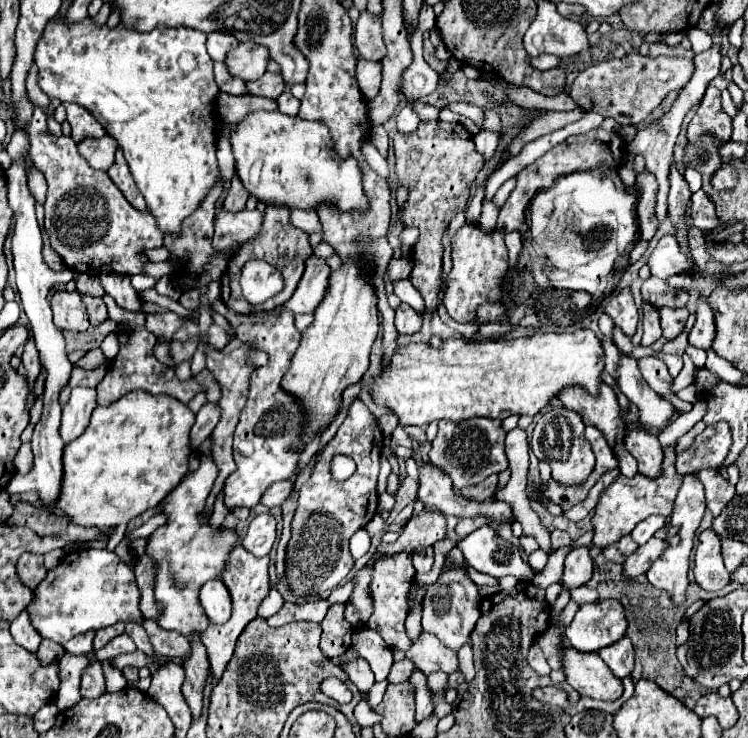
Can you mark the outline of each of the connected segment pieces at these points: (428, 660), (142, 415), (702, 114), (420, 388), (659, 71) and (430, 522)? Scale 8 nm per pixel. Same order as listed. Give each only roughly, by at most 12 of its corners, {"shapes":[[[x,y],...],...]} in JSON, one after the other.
{"shapes":[[[420,633],[406,657],[430,675],[458,671],[456,651]],[[132,391],[64,447],[62,495],[108,551],[186,475],[194,413]],[[714,85],[688,125],[688,141],[714,133],[727,143],[732,119],[720,105]],[[590,329],[396,347],[370,383],[400,425],[536,415],[598,393]],[[628,53],[584,69],[570,97],[638,125],[694,73],[684,57]],[[440,511],[412,515],[394,543],[377,553],[411,553],[446,539]]]}

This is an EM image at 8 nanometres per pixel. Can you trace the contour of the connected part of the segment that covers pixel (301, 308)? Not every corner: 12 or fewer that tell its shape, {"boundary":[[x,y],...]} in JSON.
{"boundary":[[316,255],[306,259],[294,295],[292,313],[312,313],[326,295],[328,263]]}

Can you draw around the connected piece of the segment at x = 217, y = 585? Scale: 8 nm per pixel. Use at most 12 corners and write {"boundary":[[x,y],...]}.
{"boundary":[[220,579],[204,583],[198,595],[212,623],[230,619],[230,595]]}

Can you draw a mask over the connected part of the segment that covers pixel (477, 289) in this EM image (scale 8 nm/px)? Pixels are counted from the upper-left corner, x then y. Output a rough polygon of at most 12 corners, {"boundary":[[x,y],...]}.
{"boundary":[[464,223],[452,239],[444,307],[476,323],[502,297],[504,235]]}

